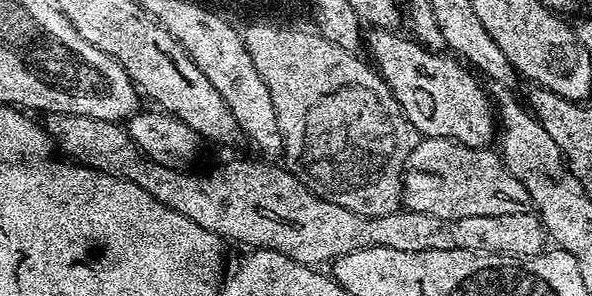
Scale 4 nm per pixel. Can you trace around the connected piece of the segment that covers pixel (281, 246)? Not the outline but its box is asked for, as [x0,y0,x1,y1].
[43,113,547,267]

